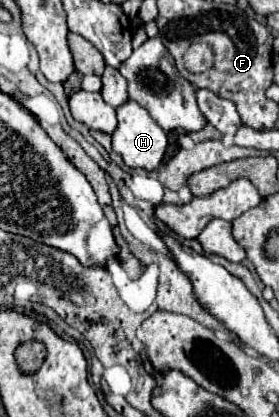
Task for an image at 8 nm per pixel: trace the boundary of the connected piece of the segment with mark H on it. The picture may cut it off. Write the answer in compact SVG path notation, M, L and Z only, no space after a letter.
M132 99L120 105L116 109L116 115L118 115L118 127L112 133L112 149L124 159L128 167L142 167L146 171L158 169L166 153L166 145L168 145L164 129L150 117L150 113L140 103Z

